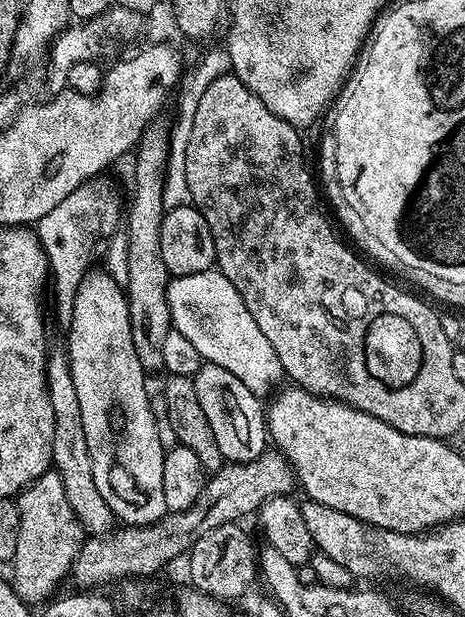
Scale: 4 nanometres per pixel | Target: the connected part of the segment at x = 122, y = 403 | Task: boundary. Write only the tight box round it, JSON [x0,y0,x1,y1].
[65,270,168,526]

